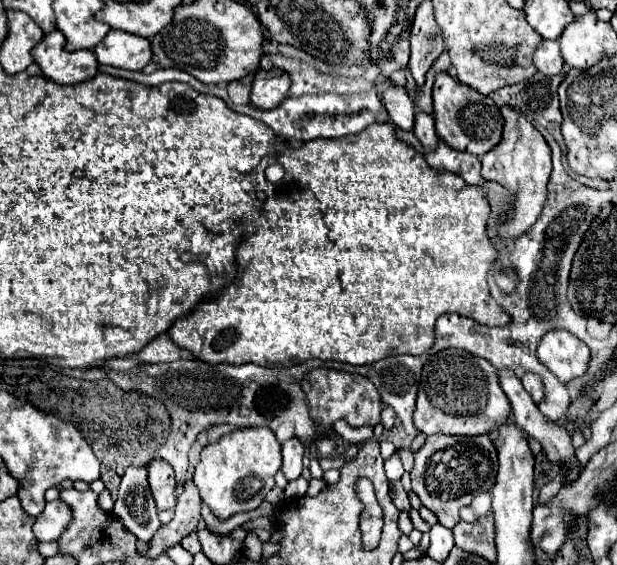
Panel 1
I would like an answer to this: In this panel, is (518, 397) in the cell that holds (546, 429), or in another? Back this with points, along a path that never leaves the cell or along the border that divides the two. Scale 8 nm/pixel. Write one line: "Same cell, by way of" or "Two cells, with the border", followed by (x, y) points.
Same cell, by way of (537, 422)

